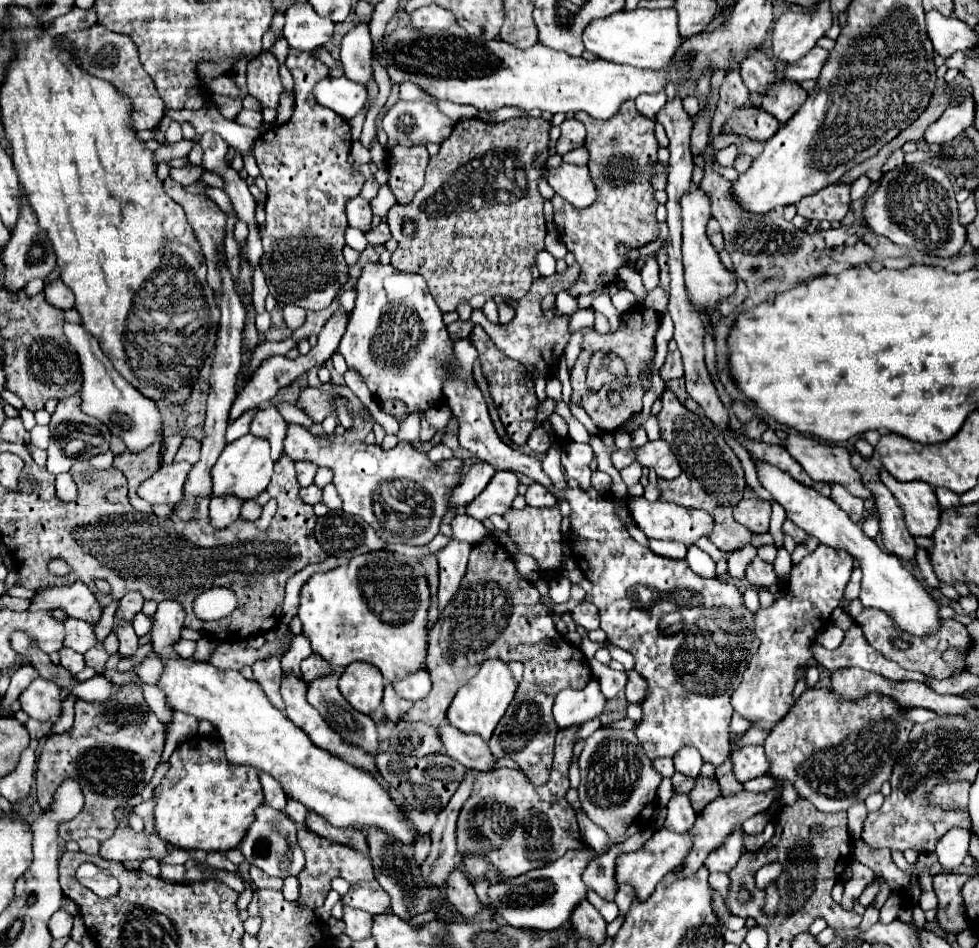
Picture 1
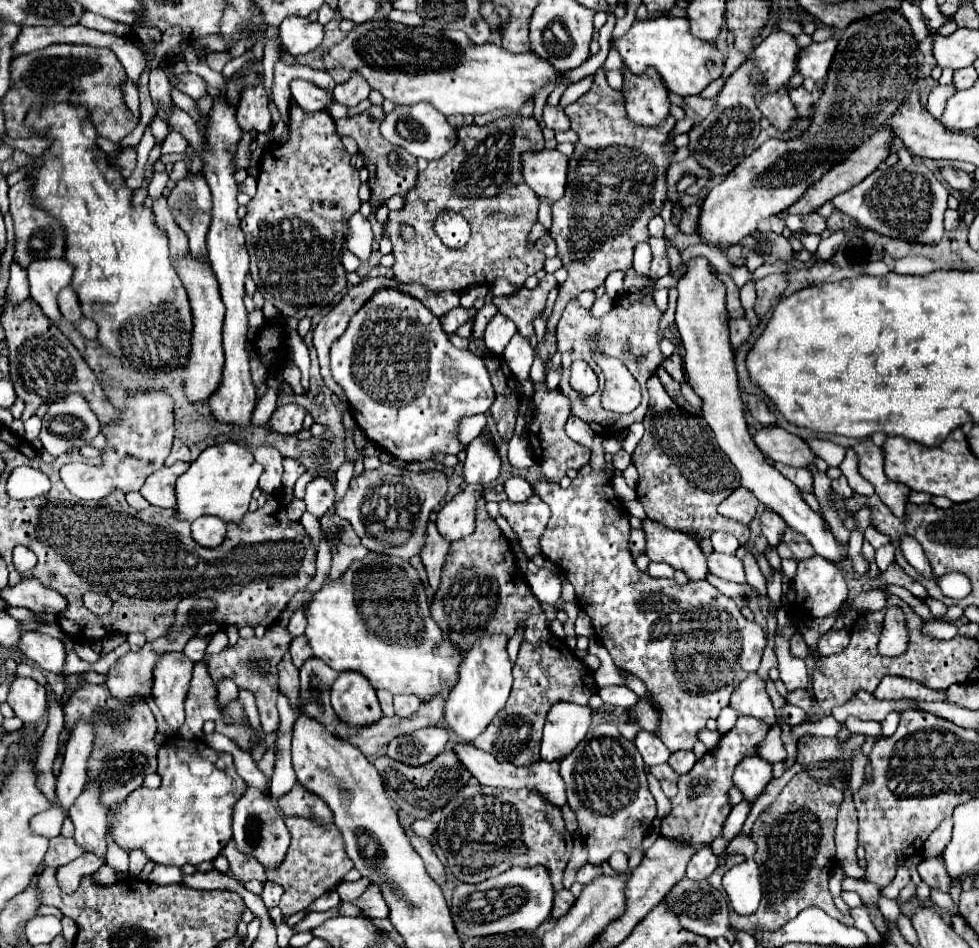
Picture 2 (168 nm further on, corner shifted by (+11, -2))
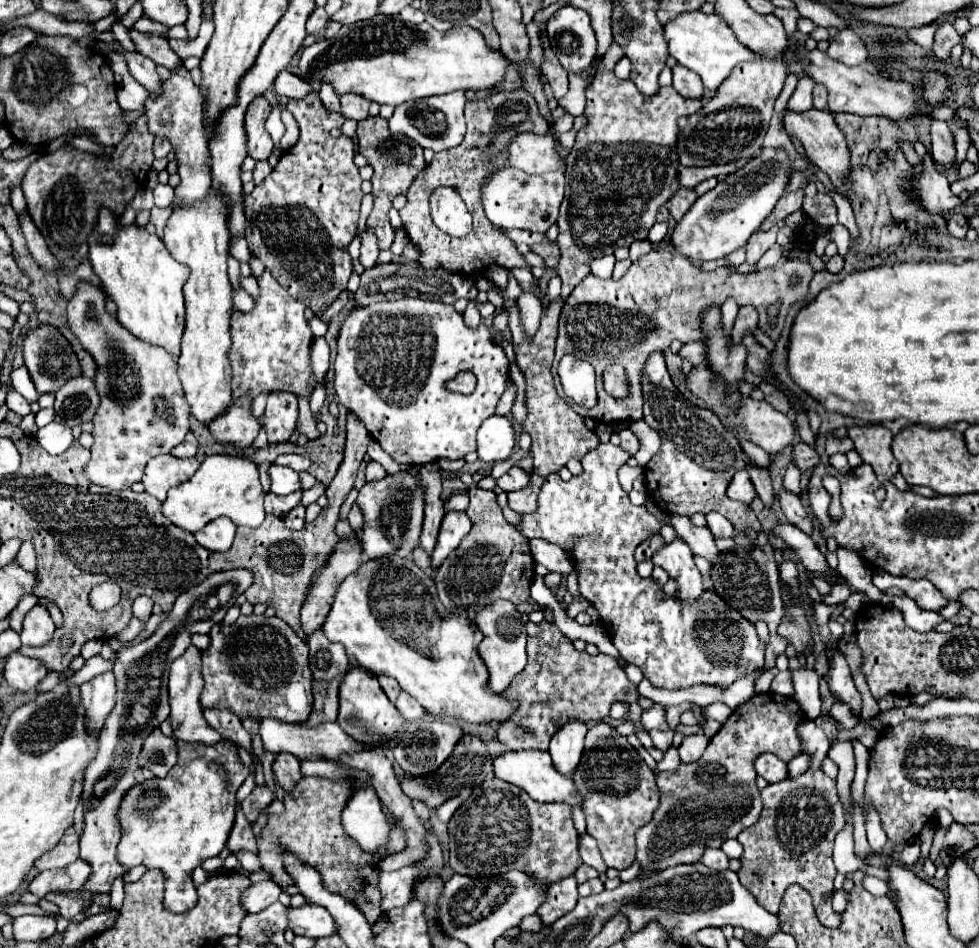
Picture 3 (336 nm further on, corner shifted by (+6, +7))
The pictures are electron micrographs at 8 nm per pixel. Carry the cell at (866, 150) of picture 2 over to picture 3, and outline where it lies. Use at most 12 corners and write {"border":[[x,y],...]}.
{"border":[[803,189],[785,193],[769,219],[785,219],[803,207]]}

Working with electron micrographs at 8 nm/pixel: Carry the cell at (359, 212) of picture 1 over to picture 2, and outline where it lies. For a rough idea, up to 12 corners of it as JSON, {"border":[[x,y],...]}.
{"border":[[360,212],[348,222],[346,246],[366,262],[370,258],[370,222]]}

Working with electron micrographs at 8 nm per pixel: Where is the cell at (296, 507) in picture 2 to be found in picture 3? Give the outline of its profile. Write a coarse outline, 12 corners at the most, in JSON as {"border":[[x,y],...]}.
{"border":[[293,507],[285,515],[289,529],[303,529],[305,507]]}

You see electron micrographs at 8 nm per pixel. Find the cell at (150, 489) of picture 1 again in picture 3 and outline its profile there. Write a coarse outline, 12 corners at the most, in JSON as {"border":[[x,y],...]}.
{"border":[[157,455],[145,467],[145,491],[167,491],[197,471],[195,457]]}

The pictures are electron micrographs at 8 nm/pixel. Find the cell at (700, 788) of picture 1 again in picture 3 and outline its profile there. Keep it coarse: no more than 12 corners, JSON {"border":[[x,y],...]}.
{"border":[[785,695],[737,707],[705,753],[659,773],[643,871],[695,863],[761,813],[753,759],[801,753]]}

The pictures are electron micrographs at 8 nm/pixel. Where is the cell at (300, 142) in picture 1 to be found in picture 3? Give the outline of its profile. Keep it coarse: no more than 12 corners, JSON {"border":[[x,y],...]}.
{"border":[[319,95],[245,197],[249,251],[321,313],[347,289],[363,197]]}

